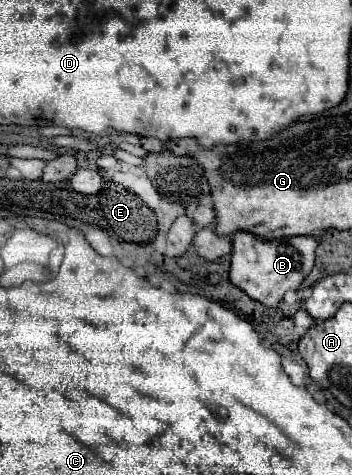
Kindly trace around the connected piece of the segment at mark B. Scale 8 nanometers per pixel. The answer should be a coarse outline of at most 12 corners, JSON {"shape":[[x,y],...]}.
{"shape":[[232,234],[230,280],[264,306],[298,290],[316,236]]}

